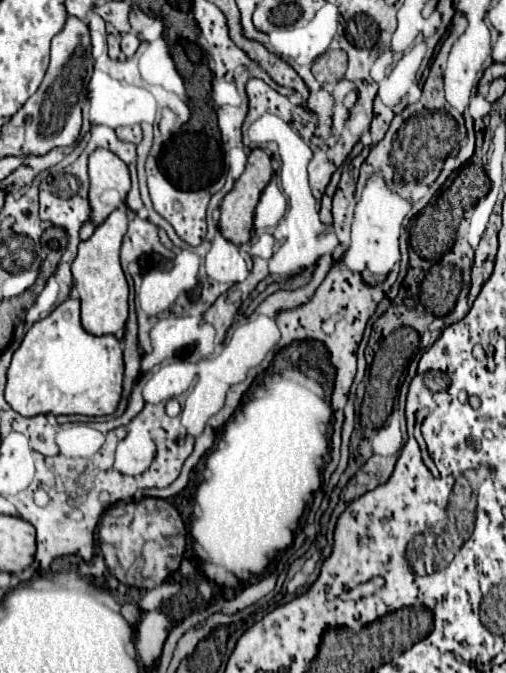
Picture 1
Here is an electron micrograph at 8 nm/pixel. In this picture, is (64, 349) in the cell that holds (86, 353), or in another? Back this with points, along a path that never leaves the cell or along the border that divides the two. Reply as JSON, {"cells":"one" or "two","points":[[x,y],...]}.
{"cells":"one","points":[[75,352]]}

